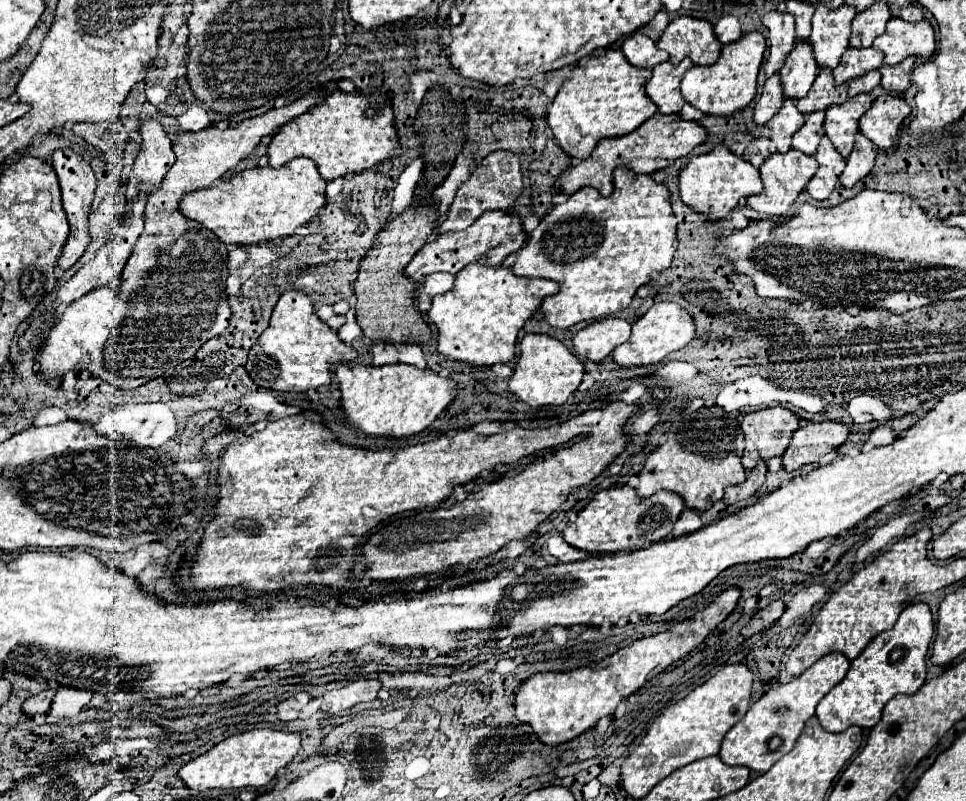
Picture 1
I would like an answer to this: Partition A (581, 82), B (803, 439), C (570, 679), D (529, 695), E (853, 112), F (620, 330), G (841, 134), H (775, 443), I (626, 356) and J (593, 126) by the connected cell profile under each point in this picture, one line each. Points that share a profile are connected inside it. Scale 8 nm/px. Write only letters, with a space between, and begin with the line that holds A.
A J
B
C D
E G
F
H
I

